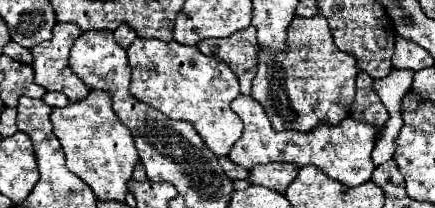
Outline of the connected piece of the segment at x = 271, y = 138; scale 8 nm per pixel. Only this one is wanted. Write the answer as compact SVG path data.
M239 96L231 102L233 112L243 120L243 136L233 144L229 158L251 170L259 164L267 162L291 162L297 166L307 166L313 164L319 170L323 170L329 178L335 178L347 186L359 186L371 180L371 174L375 170L375 164L371 160L371 152L375 146L375 130L371 124L363 124L359 120L343 120L339 128L319 124L319 128L313 128L311 132L295 132L295 130L285 130L285 132L275 132L269 124L269 118L263 112L263 106L251 98L251 96Z

